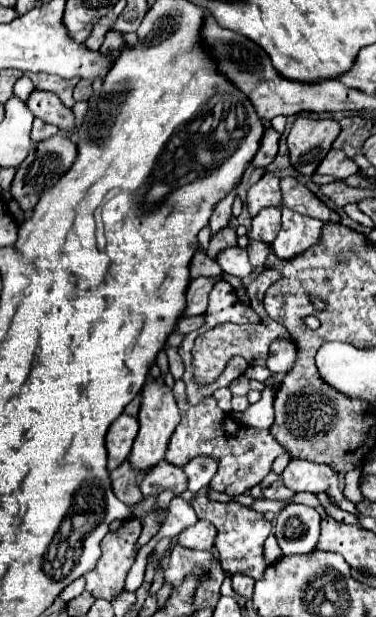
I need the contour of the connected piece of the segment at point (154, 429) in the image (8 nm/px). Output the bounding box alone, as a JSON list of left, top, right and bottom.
[130,379,180,473]

